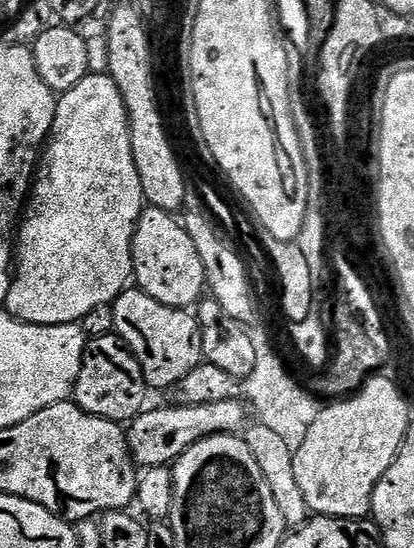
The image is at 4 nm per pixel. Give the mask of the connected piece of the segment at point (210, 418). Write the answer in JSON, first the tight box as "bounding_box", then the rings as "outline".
{"bounding_box":[128,399,248,468],"outline":[[[225,399],[215,403],[194,403],[182,407],[158,407],[155,411],[143,410],[128,427],[130,456],[139,468],[164,467],[173,464],[196,441],[213,435],[238,433],[247,426],[248,407],[242,399]]]}

